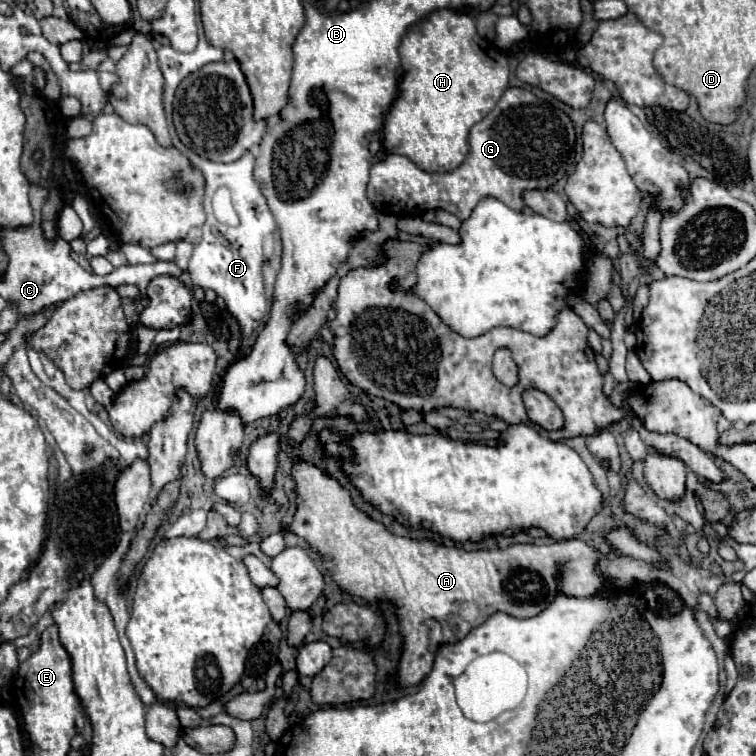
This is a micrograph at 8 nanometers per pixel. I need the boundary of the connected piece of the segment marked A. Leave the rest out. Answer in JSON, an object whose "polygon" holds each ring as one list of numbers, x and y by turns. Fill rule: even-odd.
{"polygon":[[293,458,291,466,295,494,297,494,297,512,291,522,291,532,307,540,309,548,321,556,325,570,329,572,331,580,347,594,359,596,369,604,375,602,391,602,397,608,399,628,403,636,403,652,395,670,395,682,399,686,415,686,419,684,431,670,431,662,435,658,435,642,431,636,431,622,423,622,427,618,441,620,449,618,453,610,453,602,475,602,481,610,505,612,515,618,531,618,537,616,549,602,553,602,557,588,569,596,589,596,595,594,603,586,603,576,597,572,595,562,603,558,603,554,583,540,559,540,551,544,513,544,509,548,491,548,491,550,473,550,467,552,463,548,441,546,433,540,421,538,403,538,391,534,381,522,369,518,361,512,349,494,335,478,327,476,327,472,311,462,301,458]]}

